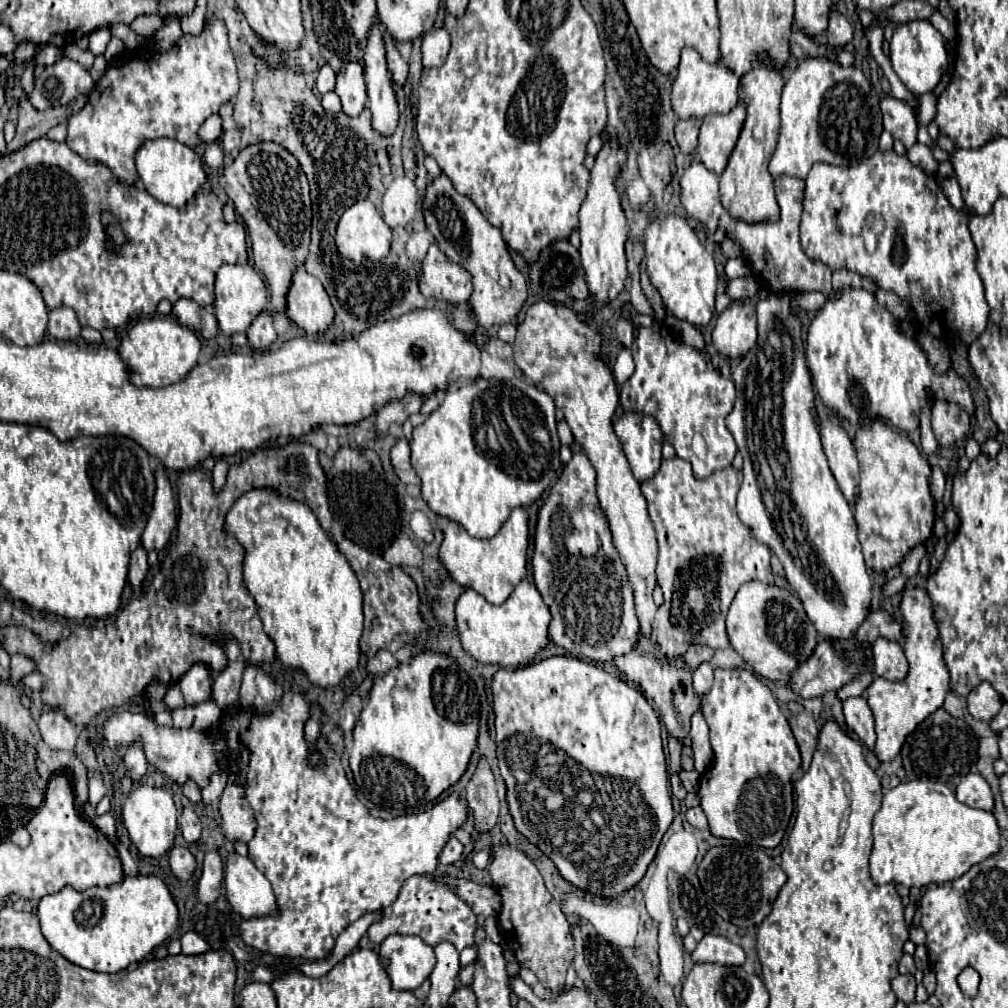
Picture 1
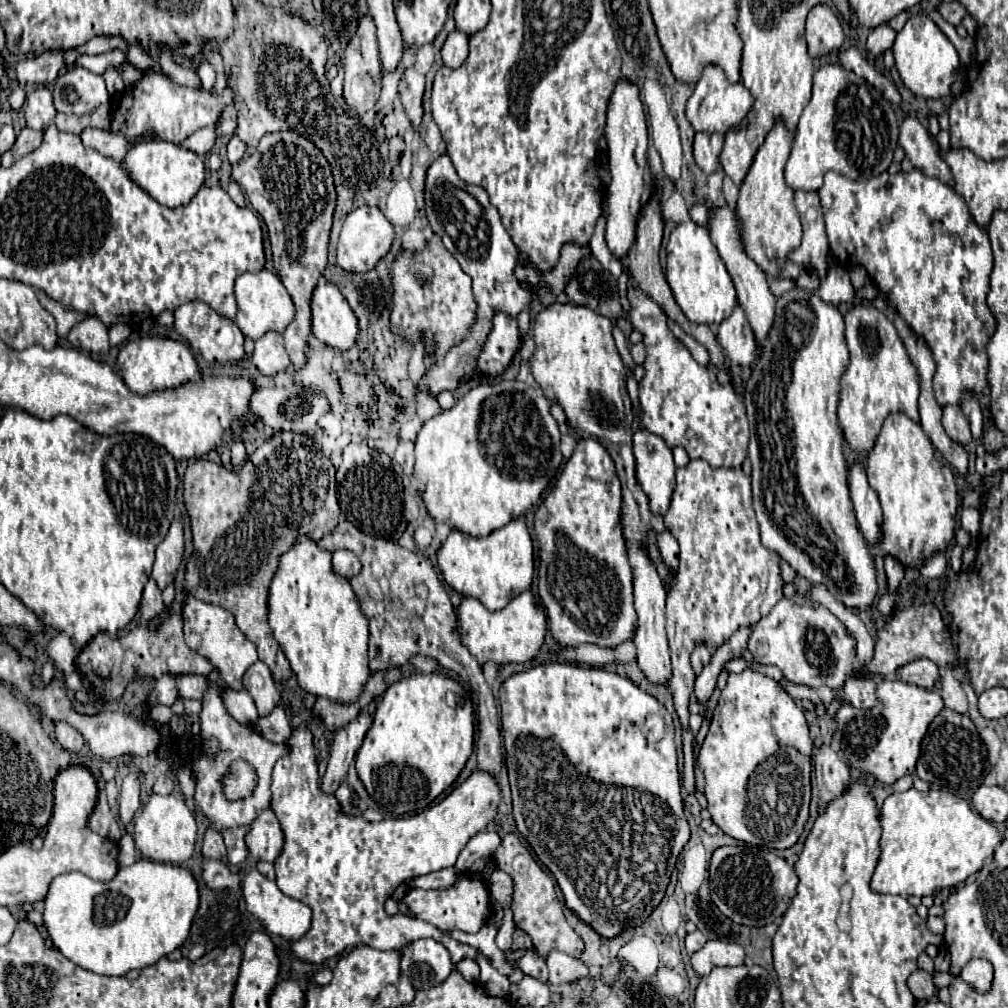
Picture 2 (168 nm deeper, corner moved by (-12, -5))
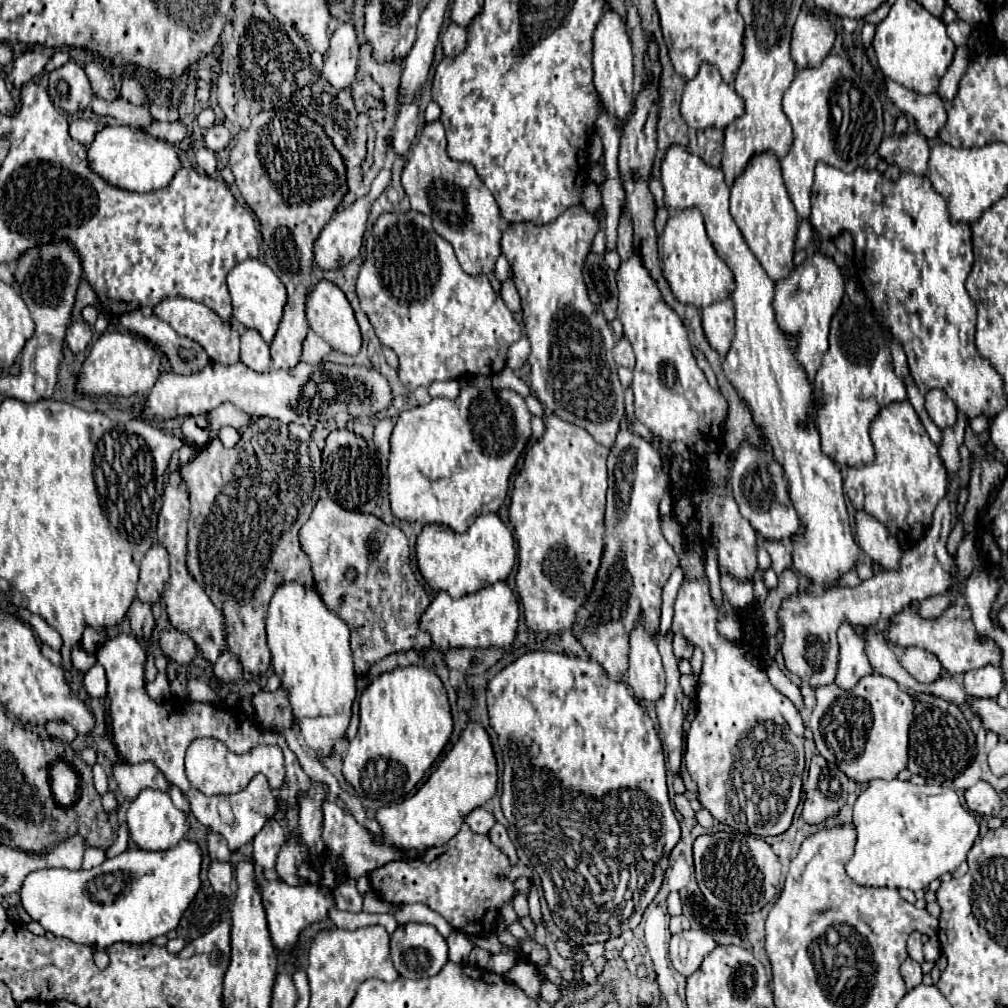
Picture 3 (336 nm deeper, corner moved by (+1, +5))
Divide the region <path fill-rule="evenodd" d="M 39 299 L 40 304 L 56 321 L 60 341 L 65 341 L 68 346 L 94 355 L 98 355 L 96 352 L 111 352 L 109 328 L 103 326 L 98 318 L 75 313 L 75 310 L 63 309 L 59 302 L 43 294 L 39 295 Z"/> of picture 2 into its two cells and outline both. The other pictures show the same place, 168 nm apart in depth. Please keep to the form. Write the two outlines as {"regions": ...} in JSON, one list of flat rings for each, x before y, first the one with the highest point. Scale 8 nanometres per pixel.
{"regions":[[[39,295,40,304,52,314,54,320,57,324,57,333,60,341,65,341,67,339,67,334,70,333,70,330,81,322,85,316,82,313,75,313,75,310,63,309,63,306,59,305,59,302,51,300,46,295]],[[89,316,73,326,65,342,68,346,94,355,98,355,96,352,111,352,108,330,98,318]]]}

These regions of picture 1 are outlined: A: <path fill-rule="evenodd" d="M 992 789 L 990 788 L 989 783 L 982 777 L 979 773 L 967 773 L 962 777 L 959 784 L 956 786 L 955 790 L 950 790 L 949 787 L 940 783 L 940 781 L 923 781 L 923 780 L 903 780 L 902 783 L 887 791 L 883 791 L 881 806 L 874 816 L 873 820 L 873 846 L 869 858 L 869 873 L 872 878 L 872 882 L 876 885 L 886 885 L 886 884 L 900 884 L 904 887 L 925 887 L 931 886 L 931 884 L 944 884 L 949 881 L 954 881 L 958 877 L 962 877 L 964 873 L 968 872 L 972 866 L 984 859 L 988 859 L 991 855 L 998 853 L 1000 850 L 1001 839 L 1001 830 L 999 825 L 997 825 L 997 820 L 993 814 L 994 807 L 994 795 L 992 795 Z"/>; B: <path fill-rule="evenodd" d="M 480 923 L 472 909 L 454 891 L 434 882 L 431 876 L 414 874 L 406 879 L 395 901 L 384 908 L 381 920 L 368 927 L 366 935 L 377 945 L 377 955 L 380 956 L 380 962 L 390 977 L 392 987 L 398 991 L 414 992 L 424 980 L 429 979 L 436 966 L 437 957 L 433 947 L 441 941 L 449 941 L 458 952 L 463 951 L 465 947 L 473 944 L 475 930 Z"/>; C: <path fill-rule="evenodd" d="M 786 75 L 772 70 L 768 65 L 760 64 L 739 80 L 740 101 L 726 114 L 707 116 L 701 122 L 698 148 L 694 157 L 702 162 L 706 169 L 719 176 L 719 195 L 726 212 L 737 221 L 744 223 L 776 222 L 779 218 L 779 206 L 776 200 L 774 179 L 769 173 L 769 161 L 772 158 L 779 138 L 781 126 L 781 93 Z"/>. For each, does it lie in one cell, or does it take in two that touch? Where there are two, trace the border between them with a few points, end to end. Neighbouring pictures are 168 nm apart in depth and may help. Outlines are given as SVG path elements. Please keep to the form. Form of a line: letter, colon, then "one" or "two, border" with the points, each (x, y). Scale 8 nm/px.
A: two, border (954, 791), (955, 796), (964, 804), (992, 812)
B: two, border (377, 946), (389, 934), (398, 933), (417, 935), (432, 948)
C: two, border (740, 101), (746, 106), (746, 115), (727, 164), (720, 176)

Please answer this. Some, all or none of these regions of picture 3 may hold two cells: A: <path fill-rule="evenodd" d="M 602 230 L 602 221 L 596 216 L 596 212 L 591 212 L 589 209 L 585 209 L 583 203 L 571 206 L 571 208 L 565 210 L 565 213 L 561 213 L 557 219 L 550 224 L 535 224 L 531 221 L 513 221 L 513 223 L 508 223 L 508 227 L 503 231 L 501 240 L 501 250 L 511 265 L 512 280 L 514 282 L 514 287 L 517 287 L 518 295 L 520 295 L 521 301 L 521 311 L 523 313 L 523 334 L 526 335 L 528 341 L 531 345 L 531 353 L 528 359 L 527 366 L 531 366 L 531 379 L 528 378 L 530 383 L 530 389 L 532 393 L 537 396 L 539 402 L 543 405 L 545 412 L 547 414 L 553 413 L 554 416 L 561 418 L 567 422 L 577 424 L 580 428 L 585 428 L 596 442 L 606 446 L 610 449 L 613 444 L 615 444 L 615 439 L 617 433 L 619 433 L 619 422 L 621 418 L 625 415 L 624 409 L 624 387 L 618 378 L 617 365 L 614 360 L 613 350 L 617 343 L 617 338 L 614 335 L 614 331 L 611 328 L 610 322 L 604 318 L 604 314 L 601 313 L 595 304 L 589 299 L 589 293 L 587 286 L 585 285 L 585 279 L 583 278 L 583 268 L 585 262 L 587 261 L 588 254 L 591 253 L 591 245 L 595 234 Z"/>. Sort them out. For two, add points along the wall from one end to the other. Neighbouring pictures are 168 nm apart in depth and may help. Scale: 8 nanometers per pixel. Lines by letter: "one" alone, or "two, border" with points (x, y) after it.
A: one

